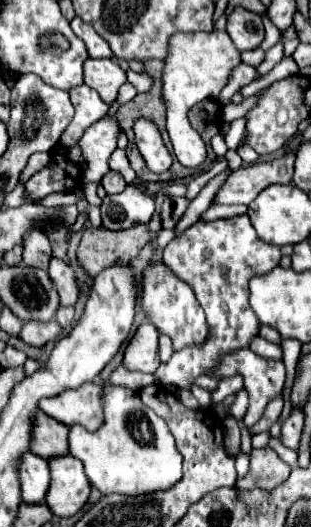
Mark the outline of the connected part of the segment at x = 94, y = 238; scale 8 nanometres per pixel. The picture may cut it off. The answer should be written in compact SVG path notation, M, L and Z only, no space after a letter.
M155 213L147 225L129 227L125 231L107 231L105 227L93 229L89 225L77 251L79 261L87 273L95 277L99 271L113 265L115 259L121 263L131 261L147 243L157 237L161 229L159 213Z

